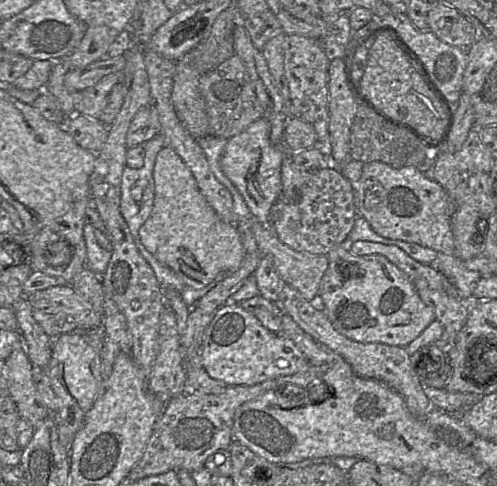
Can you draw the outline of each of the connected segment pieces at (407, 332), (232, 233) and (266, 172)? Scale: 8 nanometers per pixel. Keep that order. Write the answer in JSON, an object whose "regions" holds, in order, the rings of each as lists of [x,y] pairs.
{"regions":[[[[346,244],[333,248],[327,258],[328,267],[320,282],[318,299],[333,327],[348,339],[406,347],[436,319],[433,310],[419,297],[414,283],[384,256],[356,256],[347,250]]],[[[170,147],[162,148],[153,169],[154,204],[150,216],[139,229],[141,243],[160,263],[170,268],[186,287],[200,290],[220,272],[234,272],[243,262],[245,252],[235,224],[222,221],[201,194],[197,182],[179,155]]],[[[260,117],[246,129],[228,139],[220,166],[247,204],[252,217],[261,224],[269,224],[270,210],[281,191],[281,164],[283,152],[270,142],[270,127]]]]}

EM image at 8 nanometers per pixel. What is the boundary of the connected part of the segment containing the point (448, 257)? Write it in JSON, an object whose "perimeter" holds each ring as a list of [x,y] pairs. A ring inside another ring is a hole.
{"perimeter":[[[438,253],[434,265],[458,290],[458,298],[471,301],[473,290],[481,275],[465,267],[455,254]]]}

